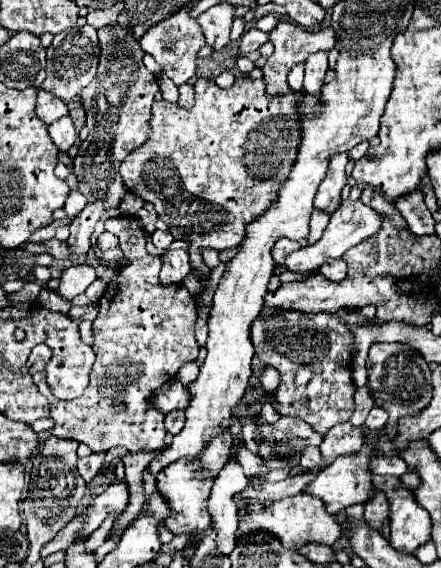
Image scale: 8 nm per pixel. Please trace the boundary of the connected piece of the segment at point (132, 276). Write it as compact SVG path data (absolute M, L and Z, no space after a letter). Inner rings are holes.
M121 214L119 218L111 218L105 222L105 230L119 236L119 242L121 242L119 246L125 254L127 264L119 268L117 278L107 284L105 294L99 298L99 314L93 320L93 338L95 338L93 350L97 354L97 360L95 360L95 366L90 374L89 386L85 388L83 396L77 400L63 402L63 400L53 398L53 394L49 392L49 386L45 382L45 364L51 359L52 350L43 343L37 344L31 350L27 368L29 368L33 382L37 384L39 392L45 394L49 400L51 420L53 420L53 428L51 428L53 436L67 438L67 440L79 440L79 442L87 444L93 452L107 452L115 446L123 446L129 452L151 452L151 450L163 448L163 438L167 432L163 426L165 414L161 414L161 410L155 410L155 406L153 406L153 402L149 402L149 398L153 398L153 390L161 388L165 382L169 382L169 378L175 378L179 368L185 362L195 360L199 354L199 346L197 346L195 338L197 321L195 300L183 284L163 286L159 282L161 258L151 256L145 250L145 244L147 244L145 230L141 228L141 224L135 216ZM119 402L125 404L123 410L115 410L115 404L119 404Z

